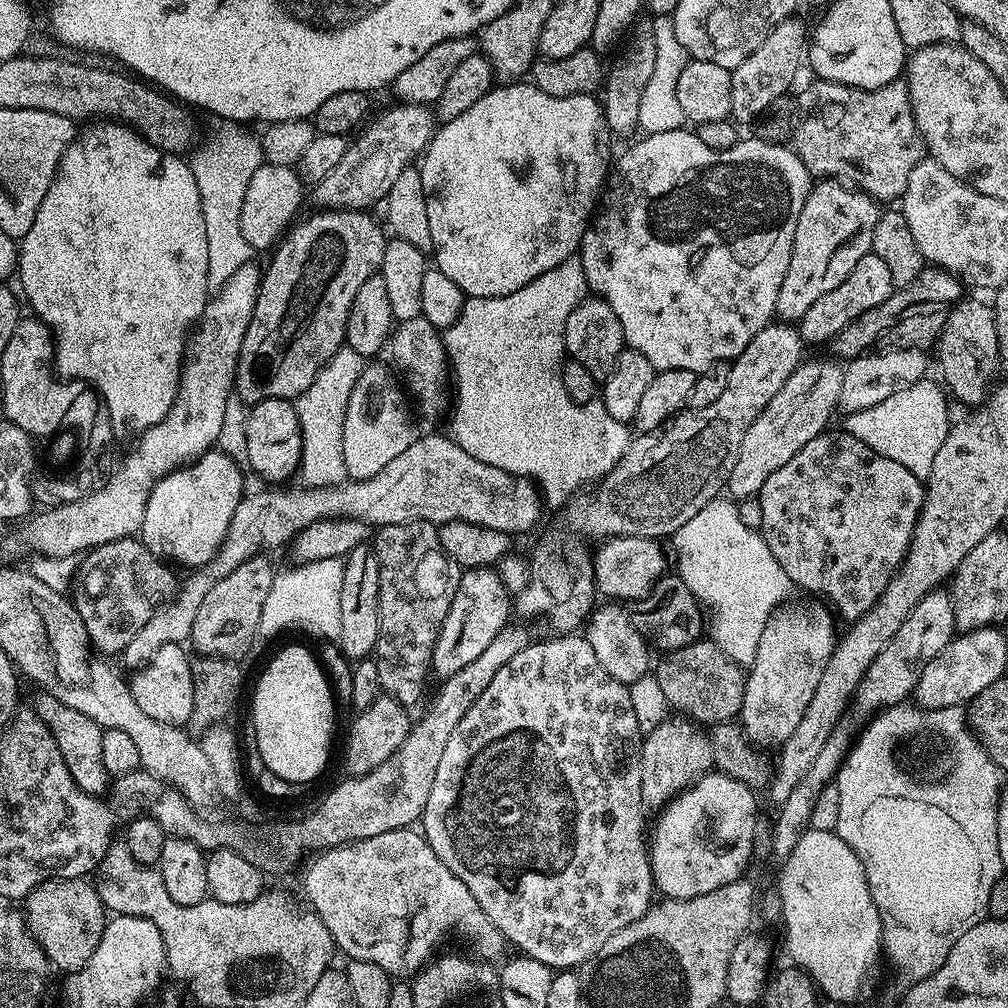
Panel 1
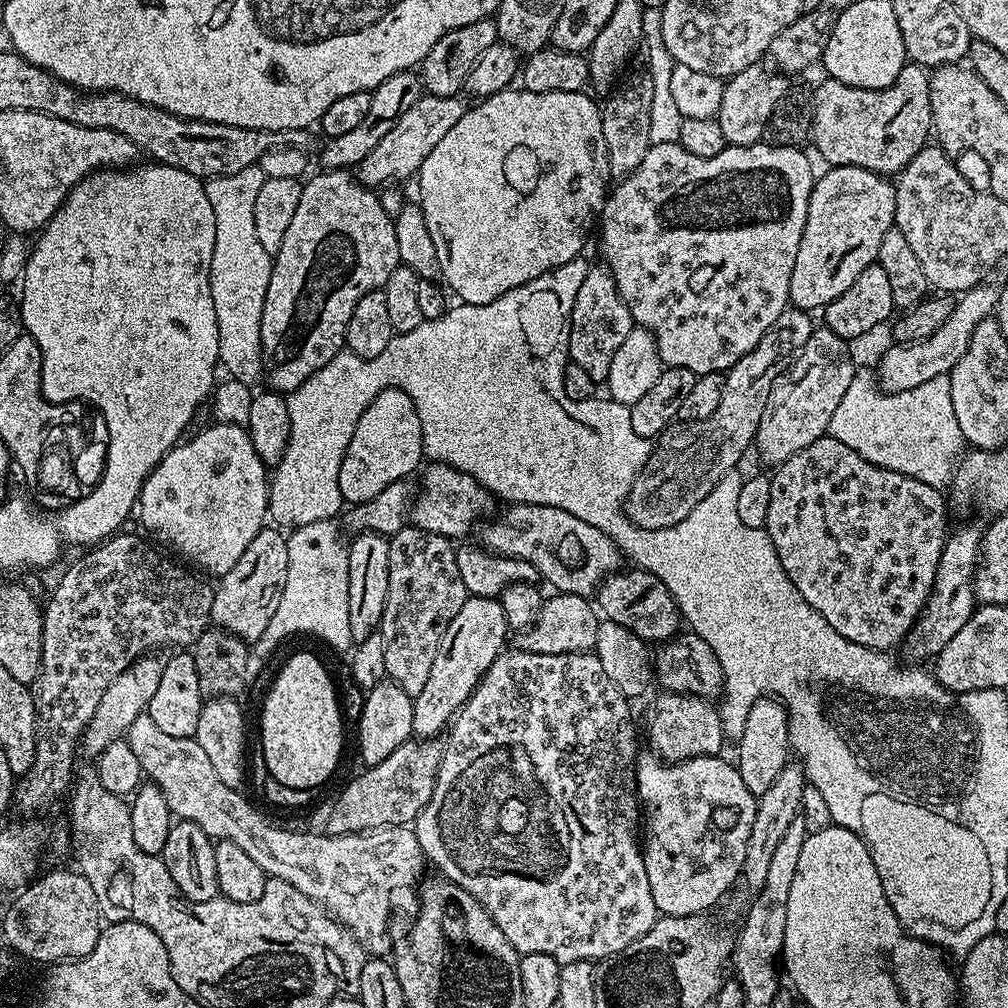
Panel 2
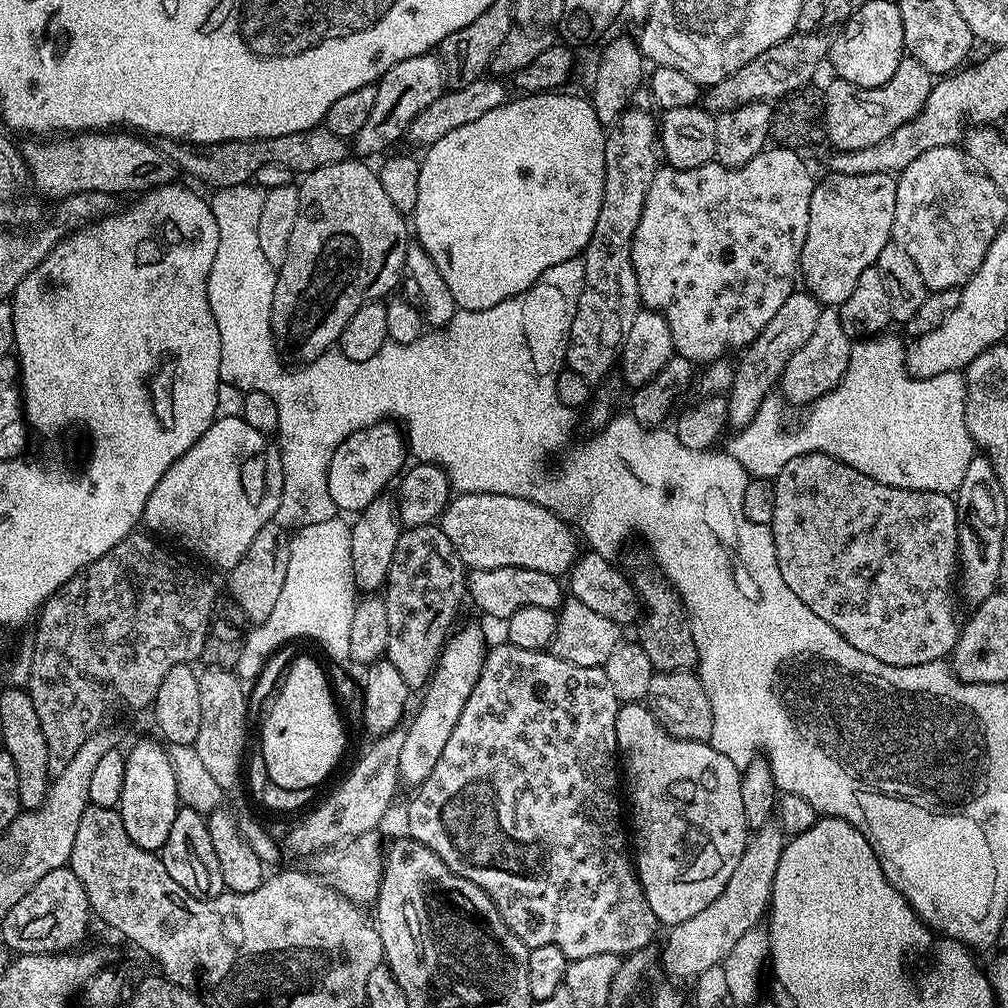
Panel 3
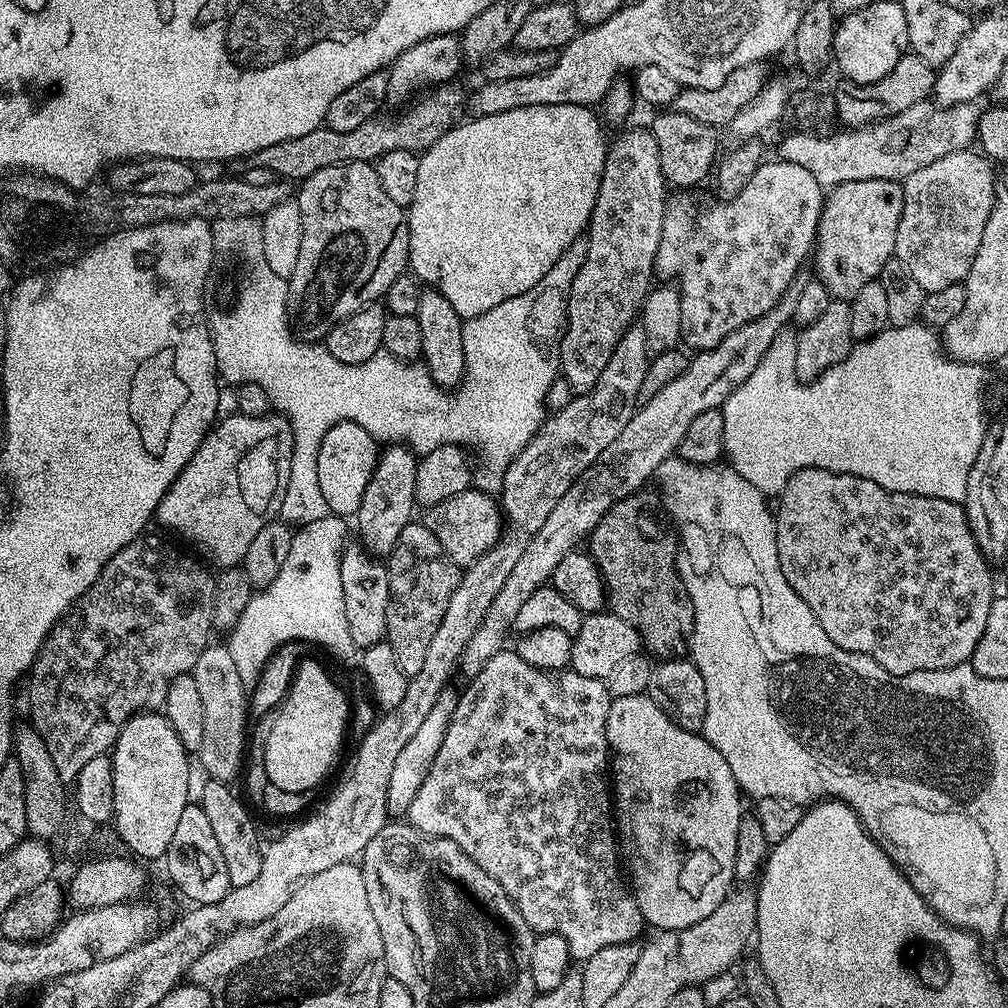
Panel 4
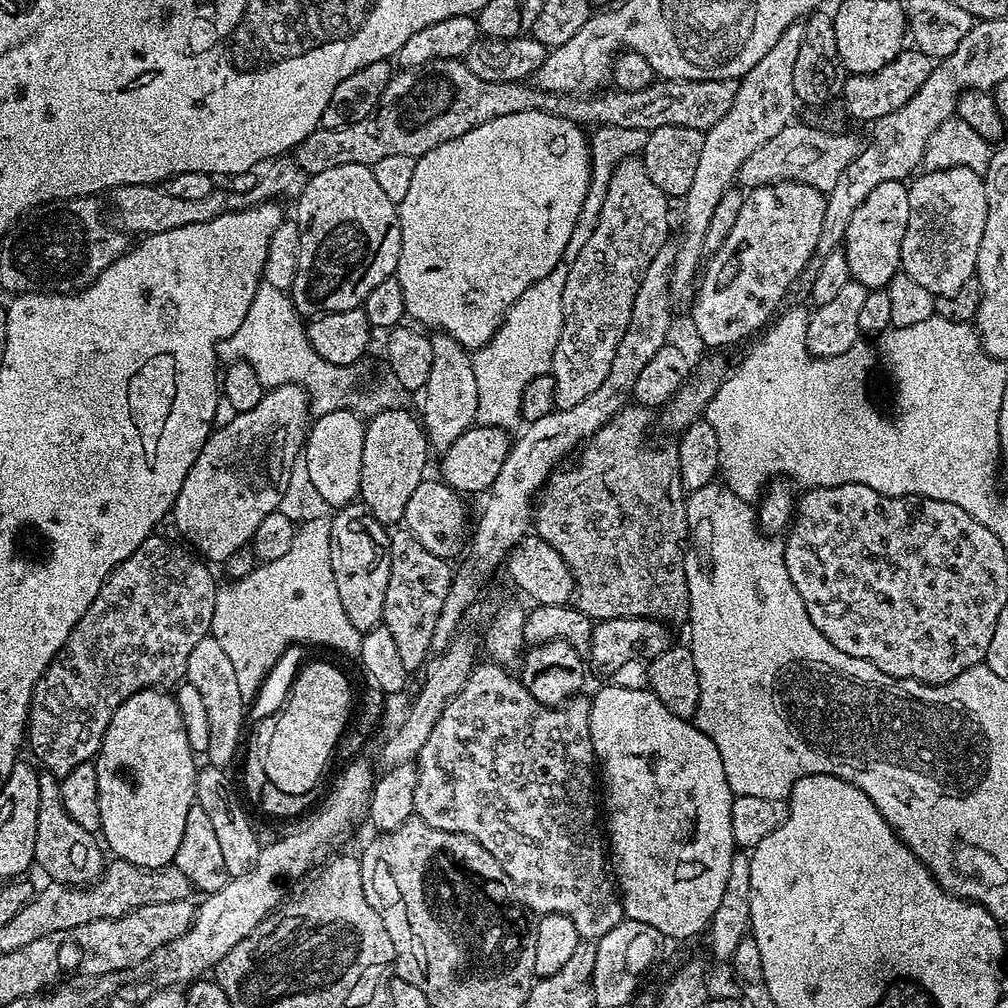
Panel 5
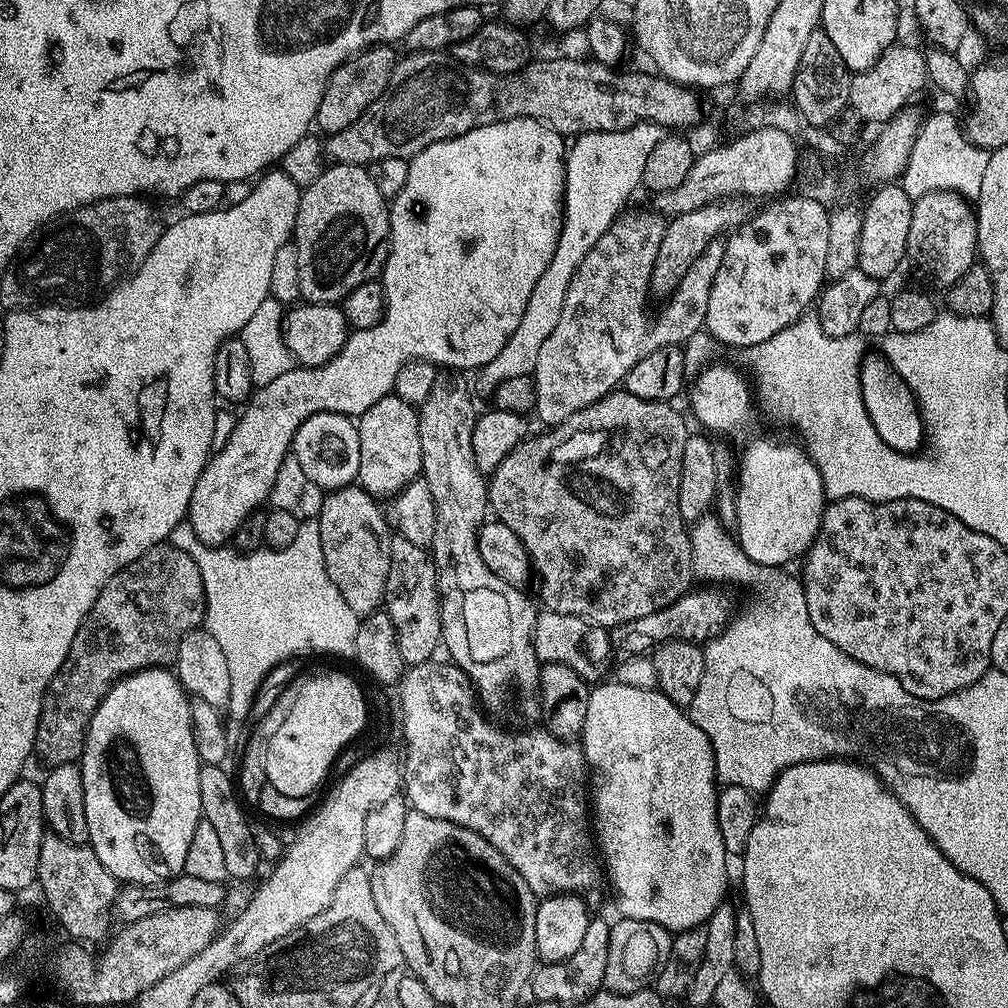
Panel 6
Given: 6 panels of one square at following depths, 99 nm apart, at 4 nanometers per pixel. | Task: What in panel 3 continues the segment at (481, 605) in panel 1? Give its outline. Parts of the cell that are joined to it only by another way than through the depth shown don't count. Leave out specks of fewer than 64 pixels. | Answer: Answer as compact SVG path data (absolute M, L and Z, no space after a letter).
M476 624L458 628L441 648L440 657L432 669L432 677L428 680L427 688L423 689L421 696L424 697L420 700L420 709L411 713L412 721L410 716L404 728L406 742L402 742L402 750L398 754L398 774L400 784L409 790L419 788L426 782L426 778L430 778L438 758L442 758L446 741L450 734L454 734L454 726L458 726L462 706L466 706L466 698L470 698L470 693L474 691L474 686L482 674L486 655L483 630Z

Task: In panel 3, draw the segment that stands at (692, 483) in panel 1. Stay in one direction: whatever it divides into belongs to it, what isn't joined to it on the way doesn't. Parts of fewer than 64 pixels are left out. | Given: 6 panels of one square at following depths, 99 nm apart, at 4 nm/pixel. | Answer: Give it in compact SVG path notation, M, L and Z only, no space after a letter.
M793 290L790 298L782 302L778 314L774 314L774 318L766 322L766 326L759 332L756 339L748 345L741 355L745 356L741 358L740 364L738 360L738 365L735 367L736 377L726 393L729 425L736 424L737 429L742 429L751 422L754 414L758 414L764 399L775 389L772 387L775 384L777 387L781 383L784 368L790 362L790 358L794 358L794 354L802 350L802 346L806 346L806 338L814 334L814 329L818 327L821 307L820 301L811 292Z

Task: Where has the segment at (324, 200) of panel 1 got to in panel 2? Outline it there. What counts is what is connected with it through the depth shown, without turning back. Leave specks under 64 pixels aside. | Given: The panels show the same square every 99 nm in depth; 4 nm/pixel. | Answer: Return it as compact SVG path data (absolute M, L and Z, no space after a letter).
M421 95L420 100L414 102L414 106L410 106L410 110L406 110L402 118L398 118L398 122L394 122L394 130L390 130L390 134L386 134L386 138L382 138L382 142L378 142L378 146L374 146L374 150L370 150L366 158L362 158L358 166L360 183L365 188L380 190L383 184L388 184L391 180L415 177L422 162L426 162L426 154L430 154L430 150L434 150L434 146L438 146L438 142L442 142L447 132L458 123L458 118L462 118L462 114L468 112L469 101L460 99L459 95Z

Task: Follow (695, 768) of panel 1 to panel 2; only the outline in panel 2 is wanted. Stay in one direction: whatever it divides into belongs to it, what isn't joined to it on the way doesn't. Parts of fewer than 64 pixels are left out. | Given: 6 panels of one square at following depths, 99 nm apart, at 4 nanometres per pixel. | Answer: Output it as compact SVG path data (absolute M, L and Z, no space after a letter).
M681 692L659 693L652 721L648 724L648 740L651 751L665 762L679 762L699 756L720 756L723 753L726 737L719 707L700 696Z

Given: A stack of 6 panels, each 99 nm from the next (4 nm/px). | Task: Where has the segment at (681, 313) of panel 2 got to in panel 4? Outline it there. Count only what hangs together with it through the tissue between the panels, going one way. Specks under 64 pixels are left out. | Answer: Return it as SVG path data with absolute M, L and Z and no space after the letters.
M779 158L769 159L761 163L760 169L746 182L746 186L738 193L733 200L717 199L717 204L708 204L705 208L700 208L698 201L687 191L680 190L675 193L676 197L668 204L668 209L664 212L664 221L660 224L660 241L656 244L656 272L660 278L672 278L677 276L678 287L680 289L680 305L682 306L682 340L689 349L703 350L706 348L716 348L726 334L734 334L738 326L746 326L746 322L754 322L762 318L770 309L782 298L782 294L790 286L794 277L801 275L804 259L809 259L816 243L816 227L820 225L820 214L824 209L825 189L821 188L818 178L810 174L810 170L805 170L803 166L798 166L794 162L786 162Z

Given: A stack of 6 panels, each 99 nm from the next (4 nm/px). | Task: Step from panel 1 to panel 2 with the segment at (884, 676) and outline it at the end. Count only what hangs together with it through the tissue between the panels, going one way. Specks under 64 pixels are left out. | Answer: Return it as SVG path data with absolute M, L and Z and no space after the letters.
M964 524L960 529L949 531L942 550L942 558L938 558L938 570L934 574L934 586L928 596L926 606L920 611L916 624L908 634L906 649L913 656L913 661L924 662L927 658L934 658L966 626L973 612L978 607L974 594L974 578L976 565L980 563L980 541L982 539L981 525Z

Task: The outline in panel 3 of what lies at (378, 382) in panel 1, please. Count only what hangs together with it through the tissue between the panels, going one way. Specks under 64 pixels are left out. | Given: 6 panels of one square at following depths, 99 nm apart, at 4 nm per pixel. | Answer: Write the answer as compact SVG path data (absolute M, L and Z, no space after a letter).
M395 423L371 424L365 431L350 434L350 438L346 438L338 450L334 450L328 467L328 493L336 509L341 513L359 514L363 508L370 506L370 502L374 502L374 498L387 489L384 487L401 475L405 467L404 456L406 440Z

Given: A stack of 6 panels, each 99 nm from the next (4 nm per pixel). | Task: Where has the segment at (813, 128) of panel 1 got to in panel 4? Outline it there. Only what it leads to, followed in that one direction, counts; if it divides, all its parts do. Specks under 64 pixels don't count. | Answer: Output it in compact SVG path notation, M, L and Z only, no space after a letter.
M906 54L882 78L873 84L853 84L851 82L840 82L834 88L836 97L836 114L841 125L849 129L863 128L875 124L878 120L887 120L889 116L896 116L902 110L914 106L920 100L928 100L933 95L936 87L936 72L922 58Z

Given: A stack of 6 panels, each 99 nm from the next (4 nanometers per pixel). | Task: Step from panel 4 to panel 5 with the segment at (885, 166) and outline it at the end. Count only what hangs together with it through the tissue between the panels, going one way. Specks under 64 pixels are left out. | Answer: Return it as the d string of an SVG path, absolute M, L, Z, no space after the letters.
M788 124L782 130L778 130L778 134L770 138L770 142L758 146L758 150L754 150L754 154L750 154L746 162L742 162L739 183L745 189L751 190L783 180L793 180L799 184L814 186L827 194L837 184L842 170L846 170L846 166L854 162L862 147L862 140L856 136L848 136L847 131L824 132L818 126L808 124Z

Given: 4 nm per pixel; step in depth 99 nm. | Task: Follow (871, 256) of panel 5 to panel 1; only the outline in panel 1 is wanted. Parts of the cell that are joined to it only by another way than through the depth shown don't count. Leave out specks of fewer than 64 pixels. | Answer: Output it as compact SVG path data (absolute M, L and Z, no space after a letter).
M827 178L817 184L820 185L809 191L802 214L798 214L790 270L786 270L782 290L778 290L776 316L784 322L798 322L802 314L822 298L822 294L846 282L846 274L850 274L850 270L871 253L874 226L878 226L882 211L877 201L858 188Z

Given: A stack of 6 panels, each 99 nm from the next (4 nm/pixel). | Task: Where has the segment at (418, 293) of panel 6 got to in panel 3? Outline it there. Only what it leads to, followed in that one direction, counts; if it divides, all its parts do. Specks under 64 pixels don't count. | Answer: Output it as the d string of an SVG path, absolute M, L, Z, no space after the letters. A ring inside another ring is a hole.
M557 90L517 95L517 100L516 97L509 99L507 104L498 106L498 110L490 110L490 114L482 114L482 118L476 119L475 122L466 122L466 126L450 130L446 138L438 138L438 142L427 145L425 152L428 153L420 160L414 236L420 247L430 254L434 266L438 266L438 274L442 274L446 286L450 286L450 294L454 294L457 309L466 312L490 310L490 306L498 306L498 302L506 302L506 298L522 294L539 276L546 274L550 266L558 266L558 262L566 262L570 258L580 256L590 242L590 234L594 234L594 222L598 222L598 210L602 210L606 170L606 125L598 122L598 114L591 99L584 97L583 100L580 96L567 96L566 93L567 91ZM243 415L223 416L213 420L206 434L202 434L202 438L198 438L198 442L194 442L194 446L190 446L190 450L186 450L186 454L182 454L170 470L166 470L166 474L162 474L146 502L142 524L149 528L145 528L149 533L181 544L198 559L216 568L230 570L242 562L246 550L250 550L250 542L258 538L258 530L275 521L284 483L279 447L273 441L271 444L265 433L254 430Z

